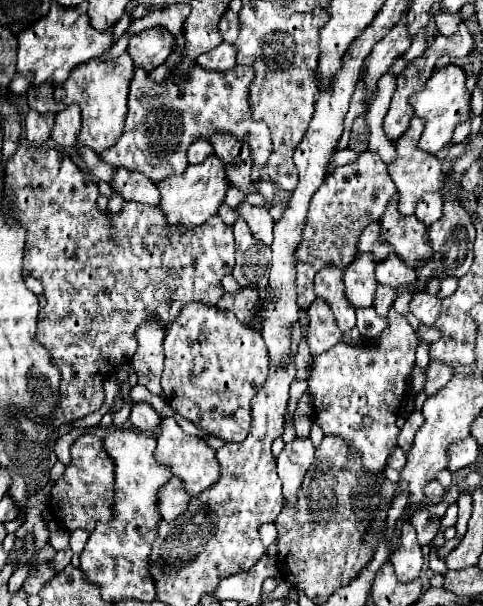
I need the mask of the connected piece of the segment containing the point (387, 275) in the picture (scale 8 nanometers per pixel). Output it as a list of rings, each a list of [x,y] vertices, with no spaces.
[[[395,254],[379,262],[375,268],[375,274],[377,274],[379,284],[393,286],[393,288],[399,288],[403,284],[413,284],[417,280],[415,270],[409,270],[409,266],[405,266],[405,262],[401,262]]]

